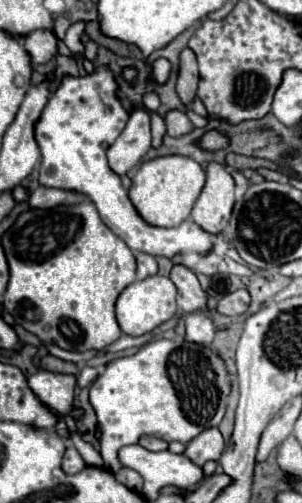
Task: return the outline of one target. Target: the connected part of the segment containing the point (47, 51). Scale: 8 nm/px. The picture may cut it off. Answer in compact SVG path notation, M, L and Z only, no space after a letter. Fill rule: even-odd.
M36 30L26 36L24 48L32 58L32 64L48 64L58 54L58 38L52 30Z

